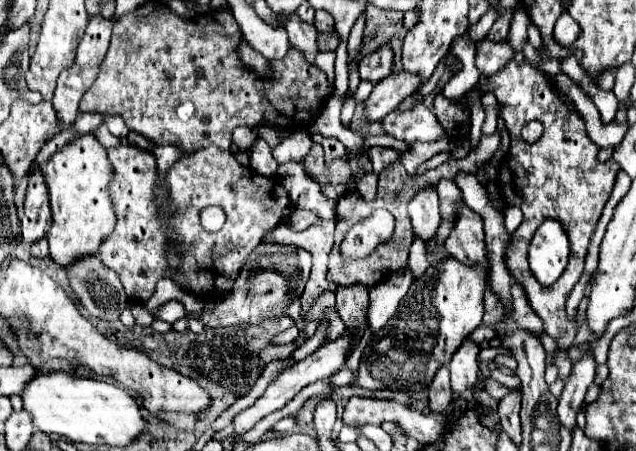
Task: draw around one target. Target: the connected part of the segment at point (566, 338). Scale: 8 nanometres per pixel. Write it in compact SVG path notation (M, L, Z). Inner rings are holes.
M523 61L517 69L503 67L493 75L481 75L479 83L473 89L477 89L481 95L493 93L497 97L501 107L501 119L505 121L507 131L511 131L511 147L499 169L497 185L501 189L503 199L523 211L523 221L511 235L509 247L505 249L505 263L509 263L509 273L513 275L515 283L523 287L529 305L541 317L545 333L555 337L559 347L571 347L577 325L575 321L567 321L565 301L573 285L577 283L577 277L581 277L589 239L613 191L619 165L615 161L597 161L599 147L589 139L585 123L581 121L581 115L577 113L575 105L557 91L553 79L537 65ZM531 117L541 121L545 127L541 139L533 145L525 143L519 137L521 125L529 123ZM547 217L555 217L563 223L563 229L567 231L571 241L571 257L565 273L557 279L557 283L553 283L551 287L541 287L529 271L527 247L529 237L533 237L541 221L545 221Z

